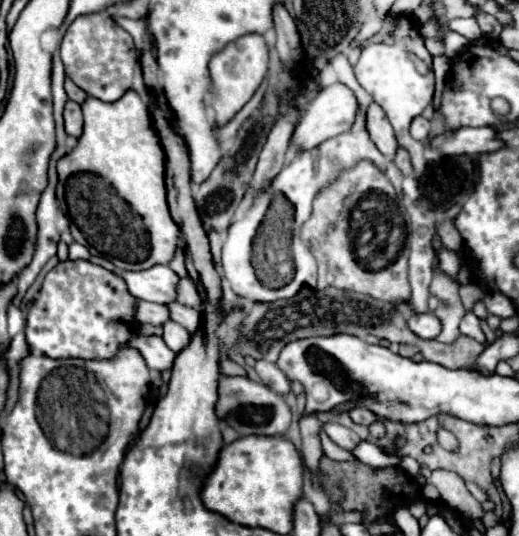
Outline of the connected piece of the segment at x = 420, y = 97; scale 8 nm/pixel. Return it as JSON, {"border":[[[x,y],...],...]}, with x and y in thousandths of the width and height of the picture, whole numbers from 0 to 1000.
{"border":[[[771,30],[763,34],[763,56],[755,60],[755,82],[705,82],[697,90],[697,101],[682,123],[682,138],[697,164],[717,175],[721,190],[736,198],[744,209],[759,246],[763,261],[778,280],[786,280],[798,310],[802,336],[813,332],[813,325],[825,313],[825,299],[817,295],[821,269],[798,261],[786,246],[790,228],[813,213],[813,205],[832,194],[836,183],[836,134],[832,134],[832,104],[817,86],[817,71],[809,63],[809,45],[794,37],[794,30]]]}

